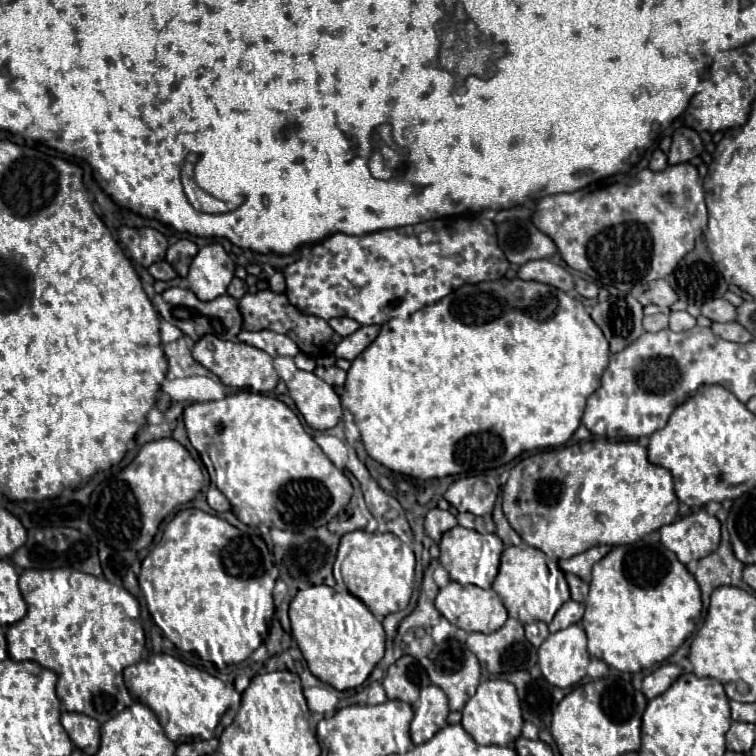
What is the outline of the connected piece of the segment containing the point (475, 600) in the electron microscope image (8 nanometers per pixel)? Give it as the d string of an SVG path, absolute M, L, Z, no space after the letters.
M450 582L448 586L444 586L438 596L436 596L436 608L440 610L440 614L450 622L454 624L456 628L462 628L466 632L494 632L498 630L508 614L506 614L506 608L500 600L500 596L492 590L492 588L478 588L474 584L458 584L458 582Z

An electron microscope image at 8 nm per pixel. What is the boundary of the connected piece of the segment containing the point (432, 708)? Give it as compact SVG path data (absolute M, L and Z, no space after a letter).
M426 686L420 692L418 708L410 724L410 736L414 744L424 744L440 728L448 724L448 698L438 686Z

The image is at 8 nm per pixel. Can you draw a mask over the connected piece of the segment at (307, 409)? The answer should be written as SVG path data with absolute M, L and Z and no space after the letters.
M296 370L294 378L286 382L288 394L294 400L298 412L304 416L306 424L314 430L334 428L342 416L342 406L338 394L324 380L312 372Z

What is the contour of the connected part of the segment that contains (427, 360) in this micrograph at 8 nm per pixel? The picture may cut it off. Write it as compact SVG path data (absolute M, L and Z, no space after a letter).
M500 278L492 282L482 282L482 284L466 284L450 292L450 296L444 296L436 304L410 314L408 318L392 318L386 324L382 324L378 338L352 362L348 370L346 390L342 394L342 406L352 412L368 456L384 464L392 472L400 472L422 480L444 478L444 476L462 474L462 472L480 474L490 468L508 464L522 452L566 444L576 432L576 428L580 426L588 396L600 386L600 376L606 370L608 358L610 358L610 350L602 330L594 324L584 304L576 298L570 298L566 292L558 288L550 288L548 284L542 284L542 282L518 280L518 278L512 278L512 280Z

